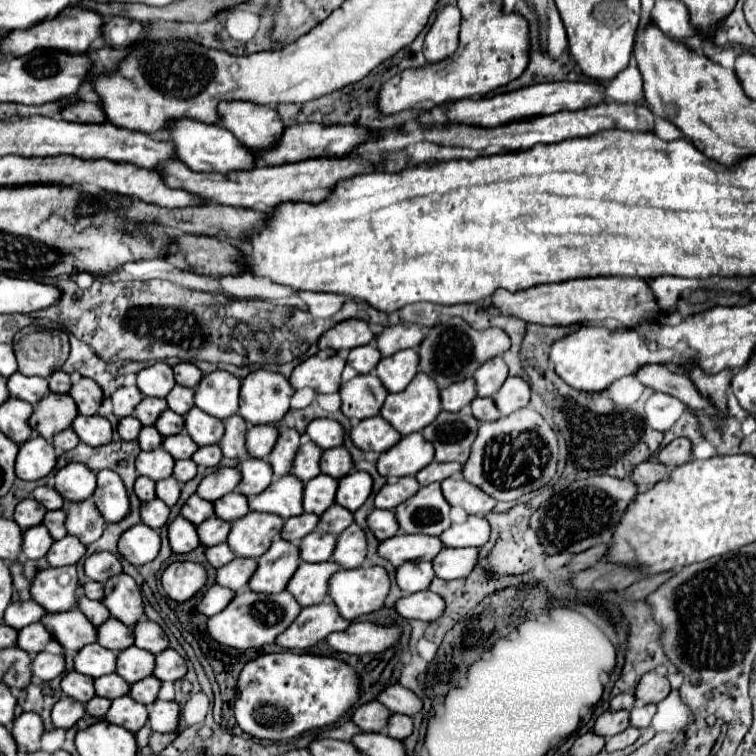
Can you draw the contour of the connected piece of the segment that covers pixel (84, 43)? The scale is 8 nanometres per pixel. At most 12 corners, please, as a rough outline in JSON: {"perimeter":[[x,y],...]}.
{"perimeter":[[76,6],[4,36],[4,54],[58,48],[84,54],[104,20]]}

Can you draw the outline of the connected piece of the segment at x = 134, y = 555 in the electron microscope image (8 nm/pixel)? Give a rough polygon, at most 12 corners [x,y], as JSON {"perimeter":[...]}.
{"perimeter":[[146,524],[120,536],[118,552],[134,566],[152,562],[160,534]]}

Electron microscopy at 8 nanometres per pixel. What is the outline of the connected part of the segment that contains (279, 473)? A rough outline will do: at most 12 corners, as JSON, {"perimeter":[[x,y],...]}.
{"perimeter":[[282,430],[268,462],[276,480],[292,470],[300,432]]}

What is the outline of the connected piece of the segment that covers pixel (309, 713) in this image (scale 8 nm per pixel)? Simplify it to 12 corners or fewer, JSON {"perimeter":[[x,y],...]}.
{"perimeter":[[264,654],[234,716],[260,740],[336,724],[358,672],[314,654]]}

